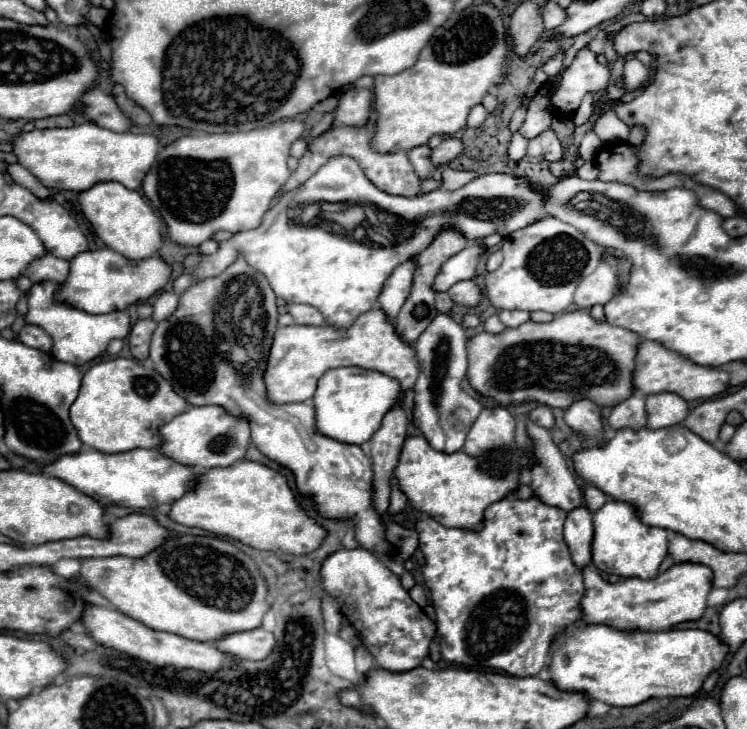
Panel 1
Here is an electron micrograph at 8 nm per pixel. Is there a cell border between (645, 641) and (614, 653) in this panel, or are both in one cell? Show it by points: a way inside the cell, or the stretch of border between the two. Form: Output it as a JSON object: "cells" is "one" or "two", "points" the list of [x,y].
{"cells":"one","points":[[641,645]]}

